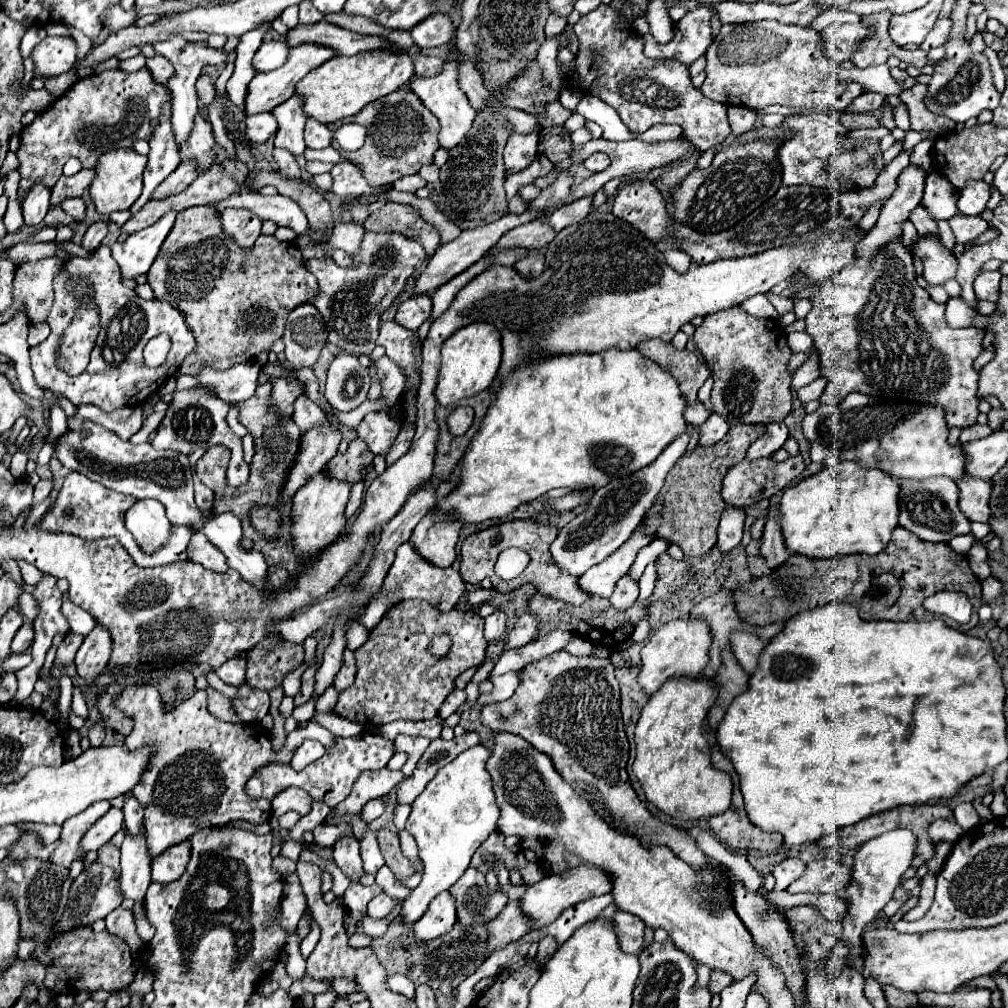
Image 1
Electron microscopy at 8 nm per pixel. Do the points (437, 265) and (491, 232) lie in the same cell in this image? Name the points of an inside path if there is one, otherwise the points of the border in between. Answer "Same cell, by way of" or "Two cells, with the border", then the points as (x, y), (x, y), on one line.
Same cell, by way of (464, 240)

